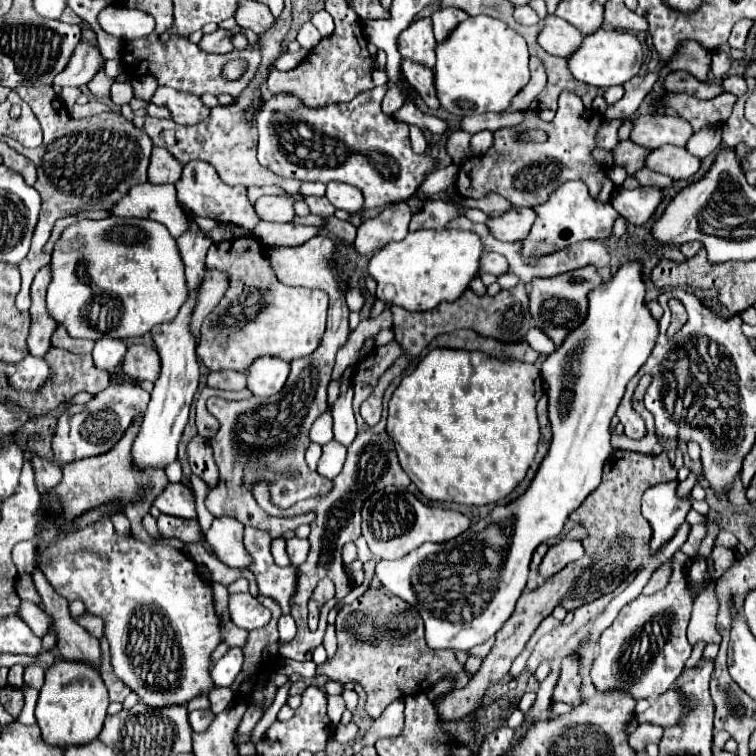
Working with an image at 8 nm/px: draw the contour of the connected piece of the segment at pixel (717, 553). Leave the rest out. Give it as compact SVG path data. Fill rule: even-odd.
M714 546L710 558L708 558L708 574L724 574L734 564L734 550L724 546Z

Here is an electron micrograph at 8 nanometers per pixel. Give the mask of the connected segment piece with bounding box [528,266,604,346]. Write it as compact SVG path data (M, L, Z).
M584 266L578 268L576 274L558 274L552 278L534 278L530 288L530 314L534 320L534 326L540 328L556 346L564 342L564 338L576 330L586 314L588 314L588 292L592 288L598 288L604 280L600 278L596 266Z

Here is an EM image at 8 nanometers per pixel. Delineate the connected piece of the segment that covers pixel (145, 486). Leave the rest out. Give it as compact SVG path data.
M138 416L132 426L124 432L124 436L120 438L120 442L108 452L108 454L102 454L100 458L84 458L80 462L72 462L72 464L64 464L62 466L62 472L64 472L64 478L60 482L60 486L54 486L54 490L42 494L42 506L46 506L46 500L48 496L58 496L62 508L64 508L64 516L66 518L74 518L74 516L80 516L100 504L112 504L112 502L118 502L124 510L124 514L128 516L130 524L132 524L132 534L140 540L144 540L146 543L159 543L159 544L171 544L174 548L182 550L184 544L176 538L170 539L154 539L148 536L148 532L142 528L142 518L150 512L154 500L158 498L158 494L164 492L166 484L168 484L168 476L164 472L164 468L138 468L134 462L132 462L132 444L140 432L140 422L142 422L142 416Z

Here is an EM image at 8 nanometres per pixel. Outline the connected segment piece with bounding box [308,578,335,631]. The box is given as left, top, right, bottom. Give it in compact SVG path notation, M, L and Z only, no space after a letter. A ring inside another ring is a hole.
M329 578L320 580L308 602L308 627L311 631L317 629L321 607L325 602L334 598L334 596L334 583Z

